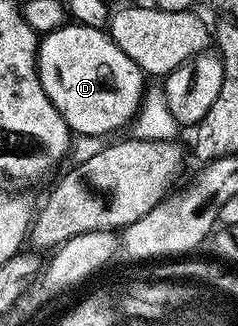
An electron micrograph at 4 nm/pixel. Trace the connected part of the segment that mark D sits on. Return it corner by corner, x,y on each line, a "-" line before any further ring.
69,21
64,26
47,32
39,40
36,52
36,71
40,75
40,84
46,89
46,97
62,113
69,131
76,135
96,135
108,137
111,131
119,127
127,128
136,118
146,90
146,76
118,45
108,36
107,30
88,28
82,23

